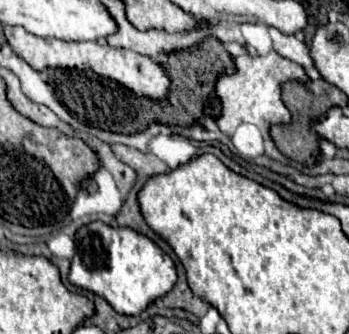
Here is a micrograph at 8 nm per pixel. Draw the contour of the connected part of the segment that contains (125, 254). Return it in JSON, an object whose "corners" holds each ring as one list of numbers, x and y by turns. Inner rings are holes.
{"corners":[[92,222,76,234,76,256,70,266,70,282,86,292,104,298,118,314,138,316,156,298,166,296,178,276,174,262,150,238,130,228,110,228,102,222]]}

